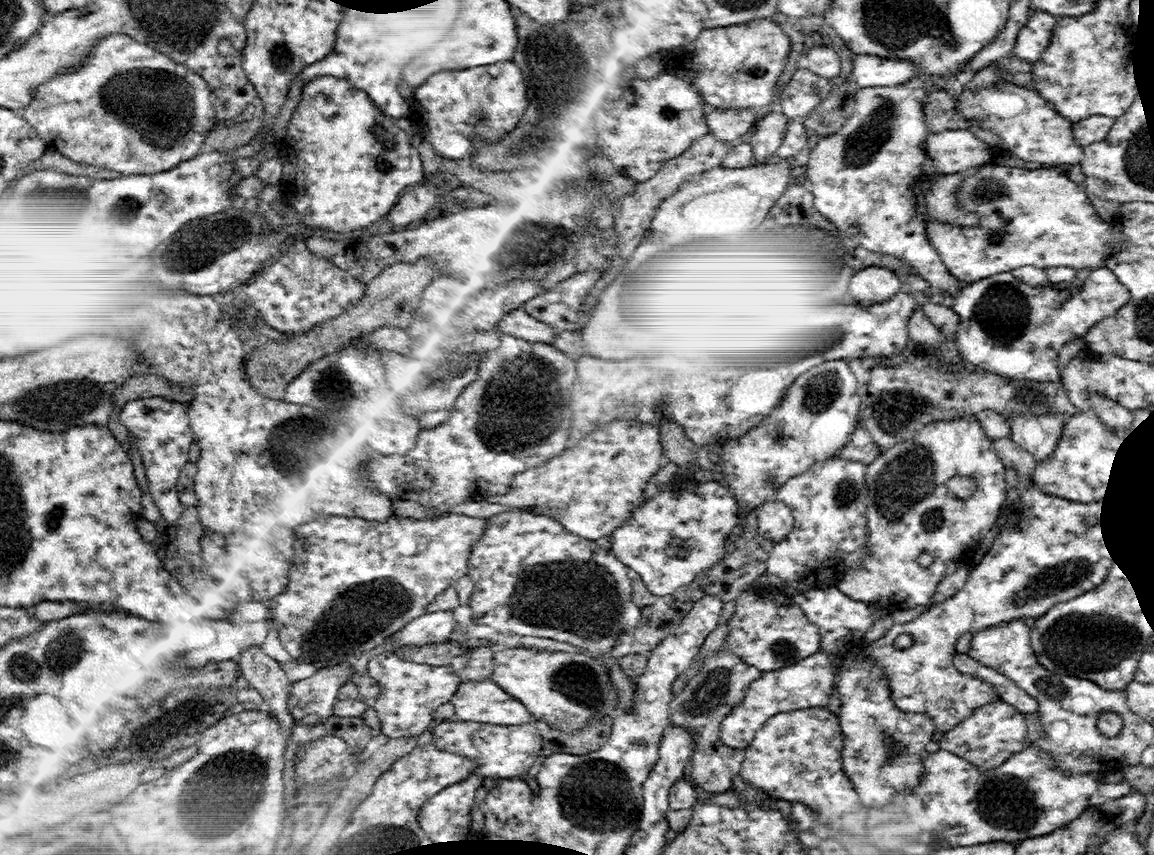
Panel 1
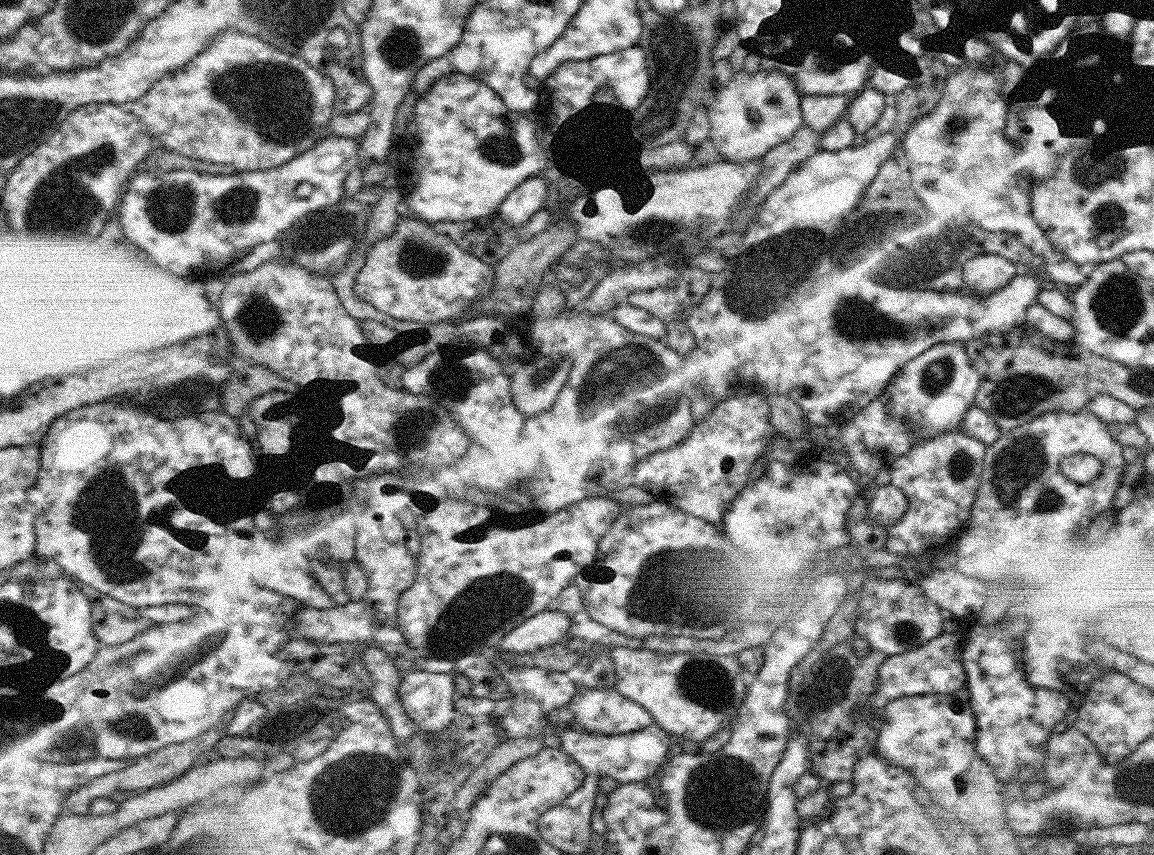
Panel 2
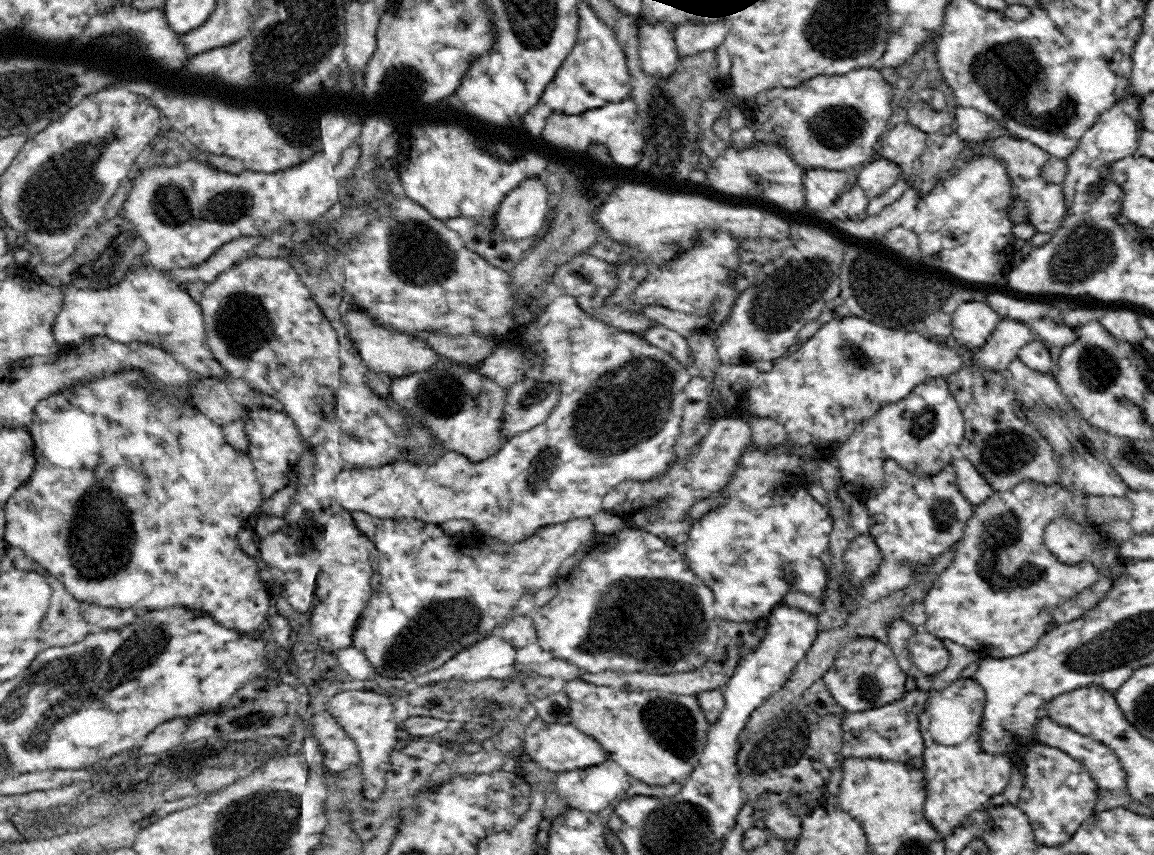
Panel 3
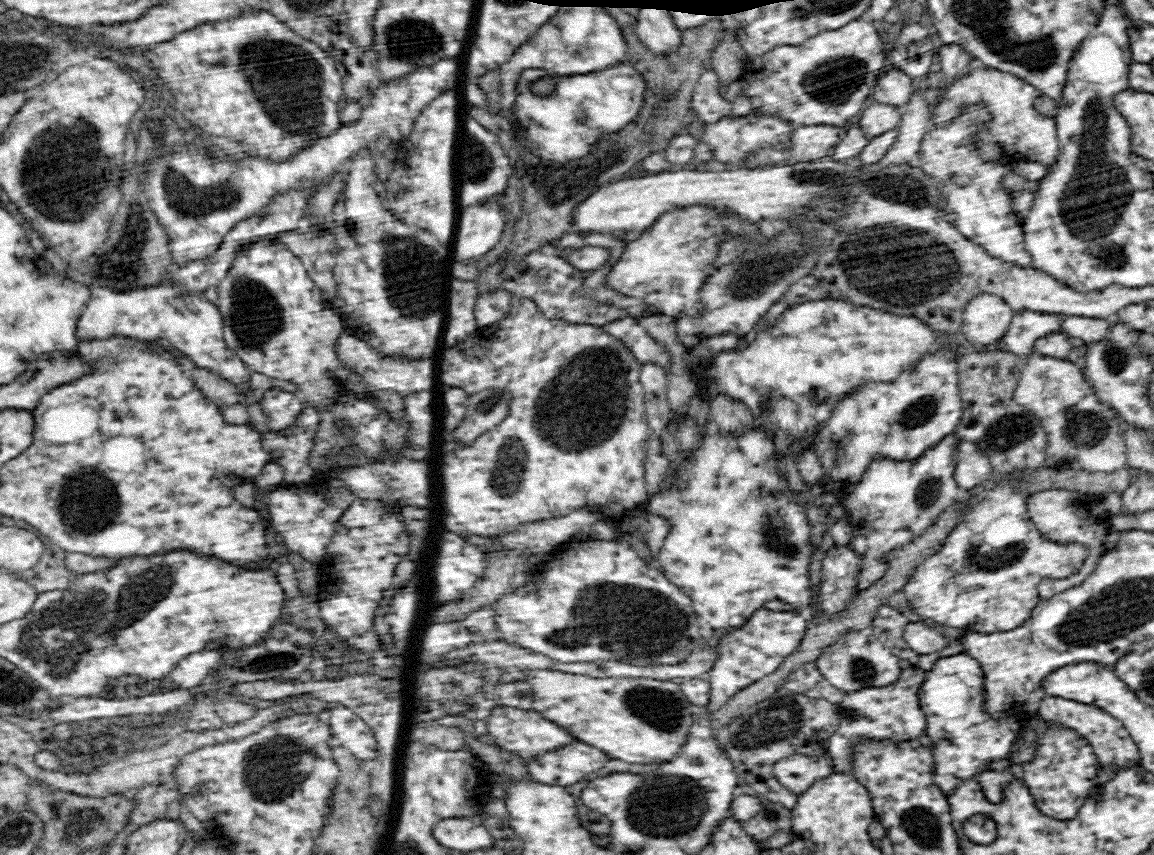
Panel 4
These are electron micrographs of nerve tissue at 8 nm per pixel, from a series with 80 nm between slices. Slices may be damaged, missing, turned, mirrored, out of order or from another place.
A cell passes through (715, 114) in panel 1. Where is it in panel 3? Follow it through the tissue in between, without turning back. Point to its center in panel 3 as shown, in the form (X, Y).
(821, 188)

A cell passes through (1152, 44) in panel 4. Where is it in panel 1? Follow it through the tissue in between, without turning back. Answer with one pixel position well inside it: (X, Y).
(1033, 40)

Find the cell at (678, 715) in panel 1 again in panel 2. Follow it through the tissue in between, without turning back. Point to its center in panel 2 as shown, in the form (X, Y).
(831, 707)

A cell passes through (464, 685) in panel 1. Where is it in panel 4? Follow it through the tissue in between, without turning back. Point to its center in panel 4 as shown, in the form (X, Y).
(520, 731)

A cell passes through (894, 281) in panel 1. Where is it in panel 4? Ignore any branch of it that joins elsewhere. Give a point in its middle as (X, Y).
(986, 318)

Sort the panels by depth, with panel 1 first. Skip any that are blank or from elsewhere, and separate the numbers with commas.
1, 2, 3, 4

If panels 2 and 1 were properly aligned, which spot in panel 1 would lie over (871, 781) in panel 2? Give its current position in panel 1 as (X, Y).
(742, 795)

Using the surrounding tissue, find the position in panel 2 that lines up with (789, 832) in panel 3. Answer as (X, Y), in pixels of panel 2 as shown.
(836, 777)

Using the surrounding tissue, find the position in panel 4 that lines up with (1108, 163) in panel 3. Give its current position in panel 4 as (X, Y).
(1098, 95)

